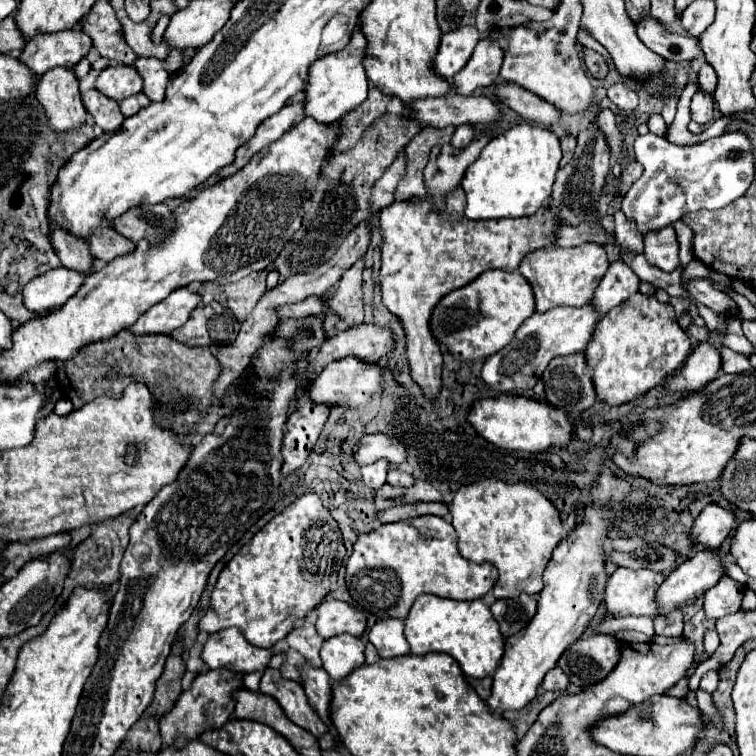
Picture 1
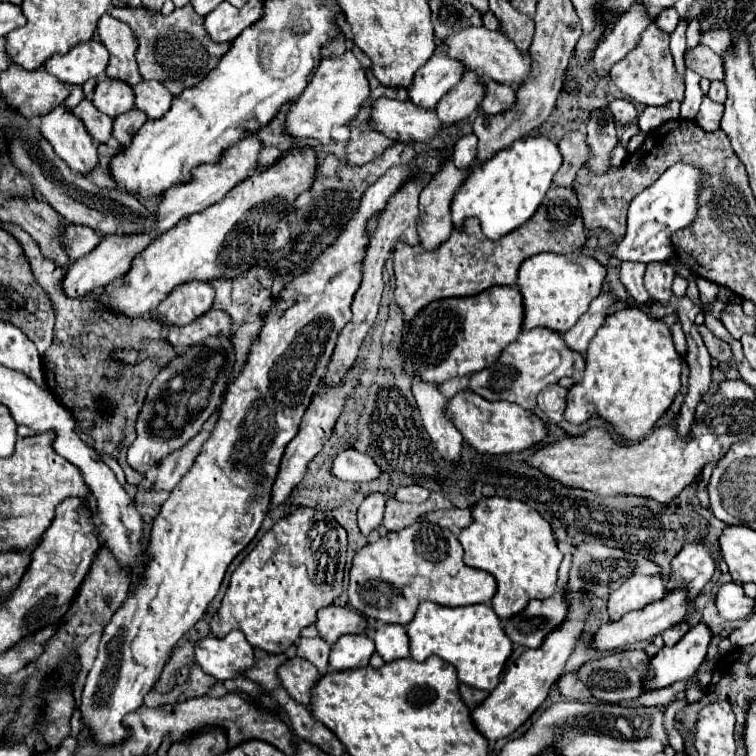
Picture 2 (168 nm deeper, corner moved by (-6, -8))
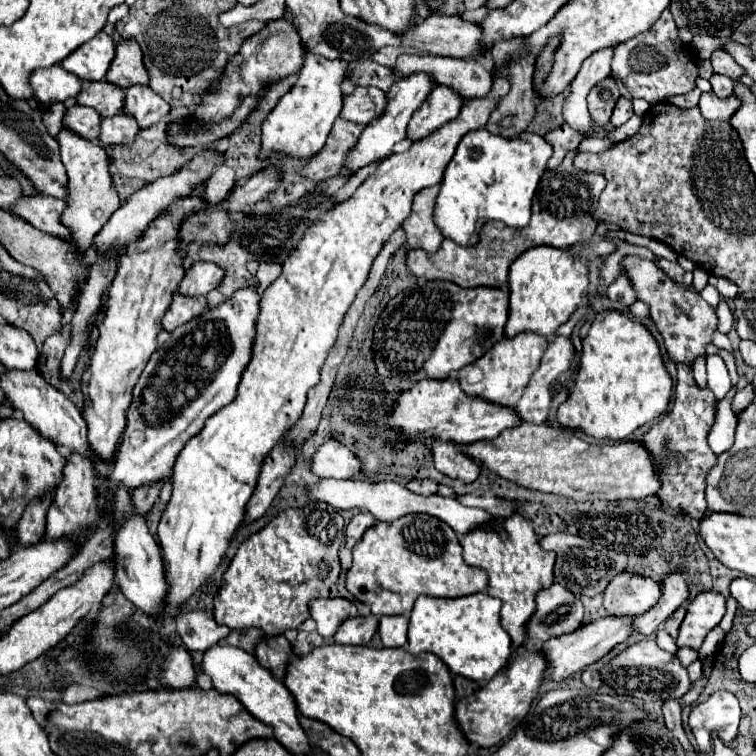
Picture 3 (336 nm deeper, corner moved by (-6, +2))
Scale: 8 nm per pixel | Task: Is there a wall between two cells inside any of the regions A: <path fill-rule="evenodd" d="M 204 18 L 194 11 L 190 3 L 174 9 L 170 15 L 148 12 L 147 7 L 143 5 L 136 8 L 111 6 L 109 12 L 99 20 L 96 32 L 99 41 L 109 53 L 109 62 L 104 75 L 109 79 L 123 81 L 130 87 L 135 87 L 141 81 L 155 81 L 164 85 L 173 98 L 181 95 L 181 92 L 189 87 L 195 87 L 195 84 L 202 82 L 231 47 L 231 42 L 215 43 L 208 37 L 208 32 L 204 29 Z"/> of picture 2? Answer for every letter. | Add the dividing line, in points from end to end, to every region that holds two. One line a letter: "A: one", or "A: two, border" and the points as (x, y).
A: two, border (108, 13), (122, 20), (137, 38), (138, 45), (135, 58), (139, 74), (143, 80)

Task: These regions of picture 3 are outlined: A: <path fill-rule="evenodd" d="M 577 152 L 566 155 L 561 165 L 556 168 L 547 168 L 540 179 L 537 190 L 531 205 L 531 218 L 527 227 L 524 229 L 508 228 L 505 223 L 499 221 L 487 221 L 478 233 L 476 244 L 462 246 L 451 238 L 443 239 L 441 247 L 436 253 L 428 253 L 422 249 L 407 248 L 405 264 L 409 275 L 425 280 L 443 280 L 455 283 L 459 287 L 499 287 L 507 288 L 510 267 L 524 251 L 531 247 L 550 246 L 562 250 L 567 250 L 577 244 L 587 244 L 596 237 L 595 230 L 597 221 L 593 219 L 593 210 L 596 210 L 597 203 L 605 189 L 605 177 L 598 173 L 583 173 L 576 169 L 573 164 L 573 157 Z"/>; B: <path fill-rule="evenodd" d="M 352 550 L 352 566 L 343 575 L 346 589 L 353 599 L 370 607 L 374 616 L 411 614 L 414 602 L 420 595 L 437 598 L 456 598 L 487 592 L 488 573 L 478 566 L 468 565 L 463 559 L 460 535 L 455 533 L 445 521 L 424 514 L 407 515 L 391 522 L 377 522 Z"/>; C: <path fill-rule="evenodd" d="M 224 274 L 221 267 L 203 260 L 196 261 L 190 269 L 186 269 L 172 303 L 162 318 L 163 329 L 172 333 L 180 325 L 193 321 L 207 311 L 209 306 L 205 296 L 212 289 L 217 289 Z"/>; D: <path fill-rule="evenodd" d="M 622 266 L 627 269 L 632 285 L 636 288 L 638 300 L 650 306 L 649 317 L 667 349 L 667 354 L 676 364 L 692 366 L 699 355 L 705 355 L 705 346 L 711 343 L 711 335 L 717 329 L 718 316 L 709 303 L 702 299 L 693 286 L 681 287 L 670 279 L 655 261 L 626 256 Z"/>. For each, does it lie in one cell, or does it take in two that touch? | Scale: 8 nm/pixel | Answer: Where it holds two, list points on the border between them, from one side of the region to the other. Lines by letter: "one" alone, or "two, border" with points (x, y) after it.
A: one
B: one
C: two, border (177, 292), (186, 296), (204, 296)
D: one

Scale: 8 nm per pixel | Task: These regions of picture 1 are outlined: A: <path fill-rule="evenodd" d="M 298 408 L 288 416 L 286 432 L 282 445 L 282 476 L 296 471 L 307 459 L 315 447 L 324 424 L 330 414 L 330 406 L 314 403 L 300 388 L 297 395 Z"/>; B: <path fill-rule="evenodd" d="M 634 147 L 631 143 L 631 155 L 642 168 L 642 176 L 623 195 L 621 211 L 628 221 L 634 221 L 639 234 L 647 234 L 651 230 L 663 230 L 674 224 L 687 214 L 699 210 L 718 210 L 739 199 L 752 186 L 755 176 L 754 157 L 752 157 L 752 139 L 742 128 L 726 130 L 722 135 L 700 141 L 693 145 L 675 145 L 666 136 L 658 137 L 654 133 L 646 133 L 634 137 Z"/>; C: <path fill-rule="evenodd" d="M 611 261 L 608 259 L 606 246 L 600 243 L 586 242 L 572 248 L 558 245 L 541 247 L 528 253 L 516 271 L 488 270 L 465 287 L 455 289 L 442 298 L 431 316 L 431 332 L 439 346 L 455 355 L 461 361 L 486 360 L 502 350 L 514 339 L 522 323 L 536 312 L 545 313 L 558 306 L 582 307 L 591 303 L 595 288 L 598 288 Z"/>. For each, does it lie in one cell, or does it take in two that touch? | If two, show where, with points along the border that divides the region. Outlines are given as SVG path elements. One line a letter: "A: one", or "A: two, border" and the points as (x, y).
A: one
B: one
C: two, border (516, 270), (531, 286), (536, 311)

